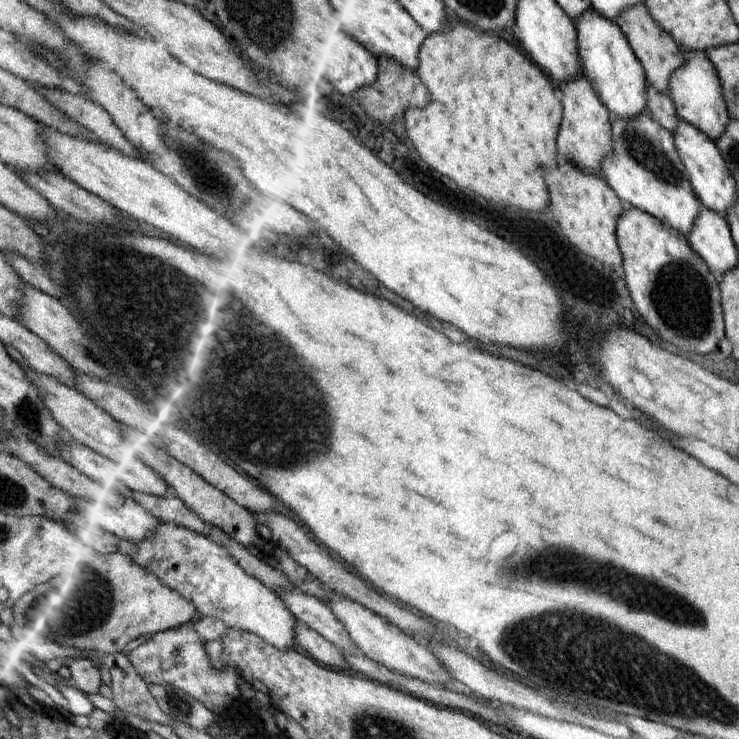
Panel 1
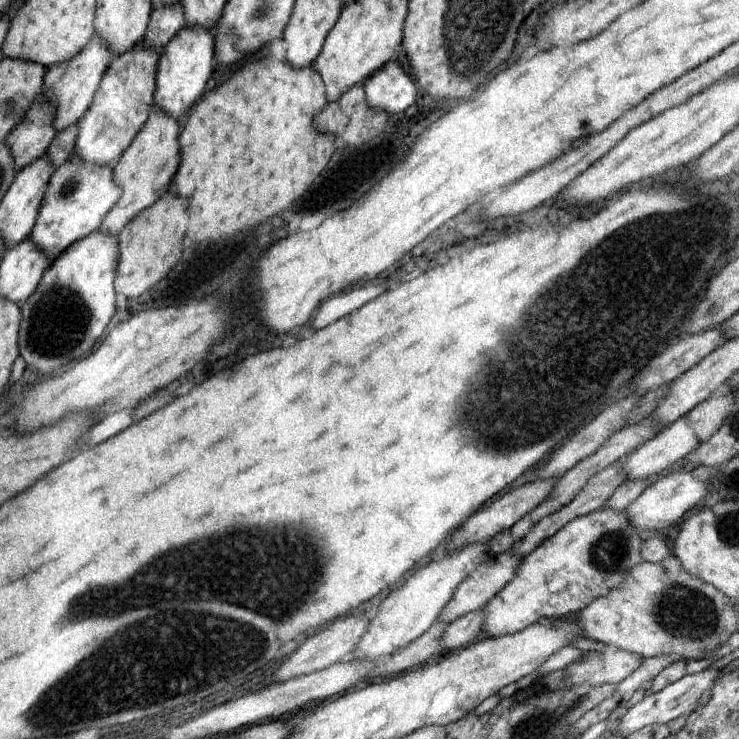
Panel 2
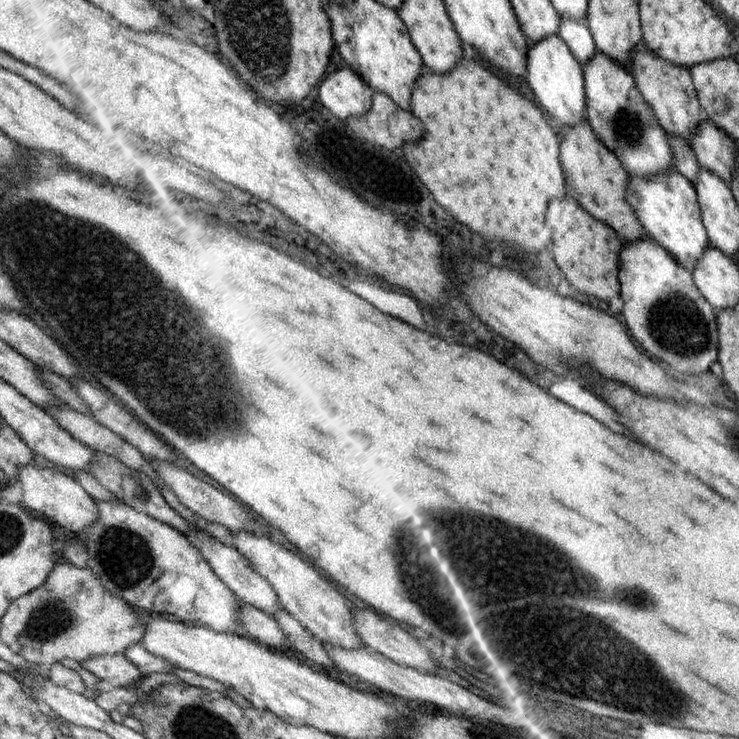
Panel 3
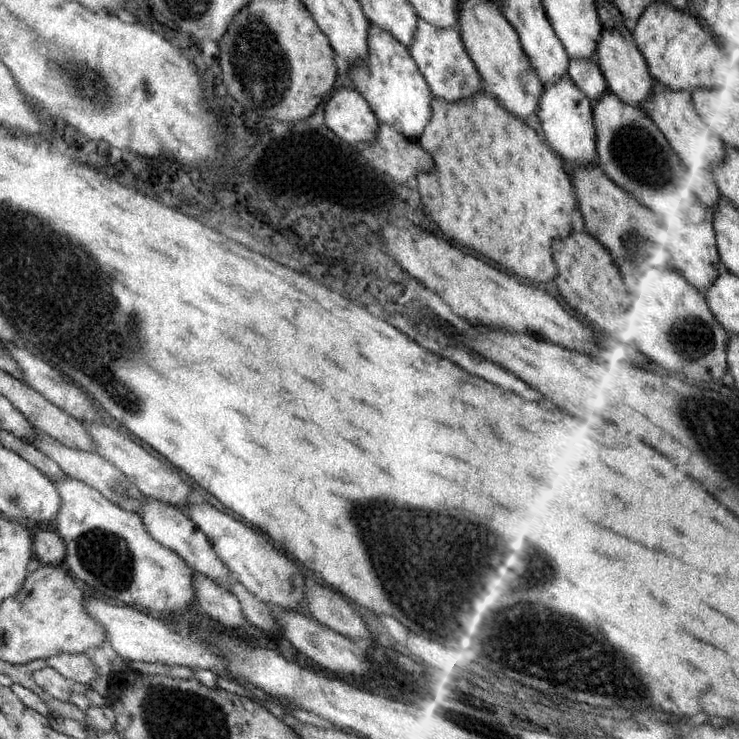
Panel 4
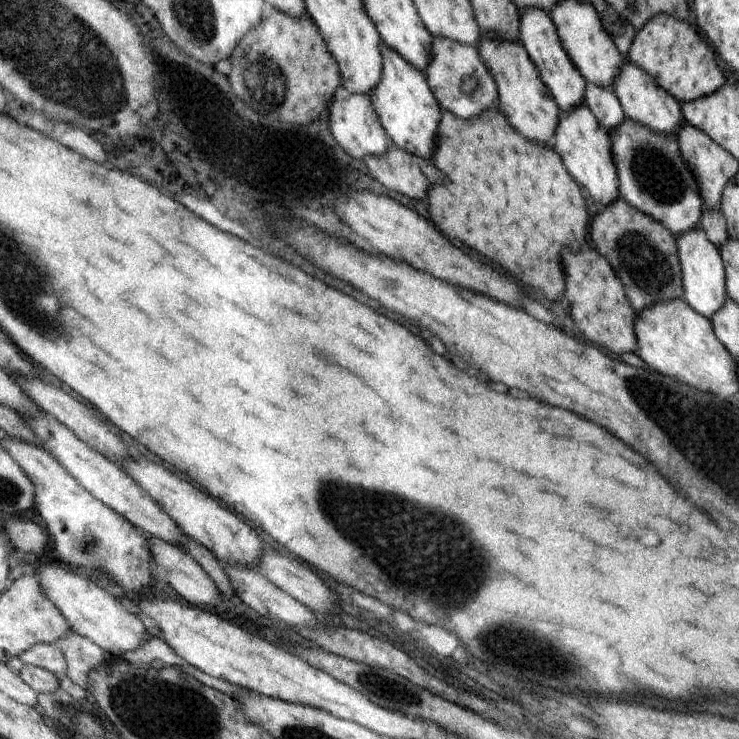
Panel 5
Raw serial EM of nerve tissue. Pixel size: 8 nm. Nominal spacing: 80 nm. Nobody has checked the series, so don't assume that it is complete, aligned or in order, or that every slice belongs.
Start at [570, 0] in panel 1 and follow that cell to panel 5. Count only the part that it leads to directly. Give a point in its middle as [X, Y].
[605, 105]

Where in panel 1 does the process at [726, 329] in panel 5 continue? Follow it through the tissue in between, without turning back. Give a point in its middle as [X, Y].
[711, 239]

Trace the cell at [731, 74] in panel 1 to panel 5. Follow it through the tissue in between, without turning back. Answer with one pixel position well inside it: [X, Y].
[729, 116]

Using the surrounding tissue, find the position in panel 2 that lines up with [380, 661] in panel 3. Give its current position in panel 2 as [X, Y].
[361, 656]

